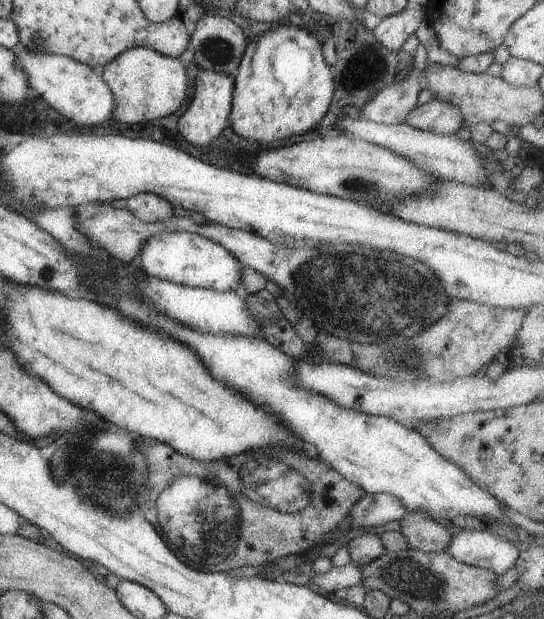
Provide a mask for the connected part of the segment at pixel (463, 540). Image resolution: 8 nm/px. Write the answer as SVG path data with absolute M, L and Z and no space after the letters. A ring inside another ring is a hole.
M483 531L454 532L445 551L466 565L504 574L516 564L521 548L504 537Z

